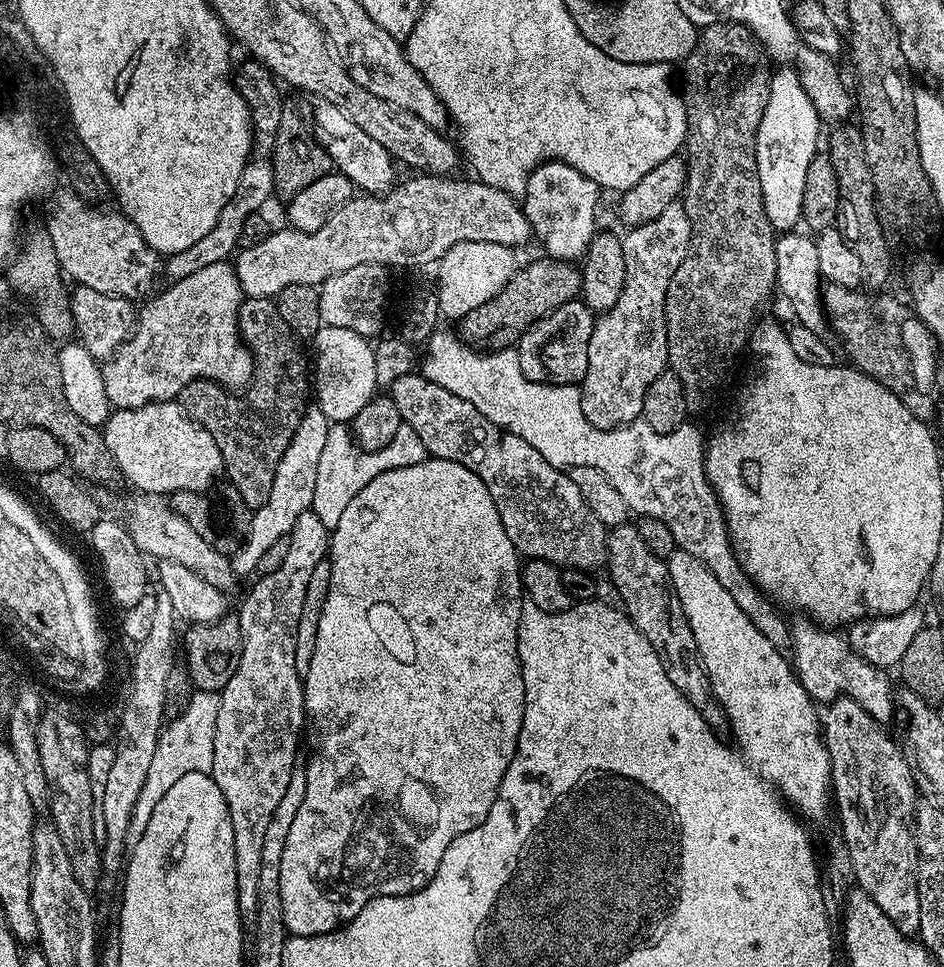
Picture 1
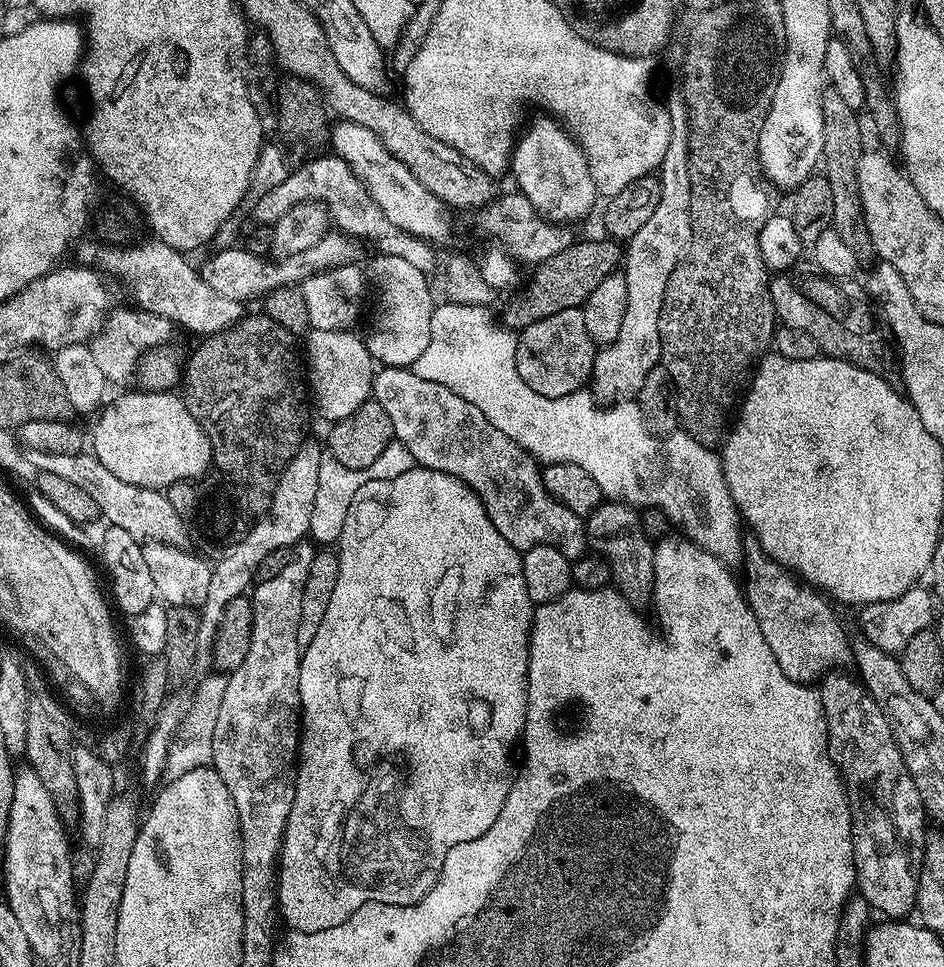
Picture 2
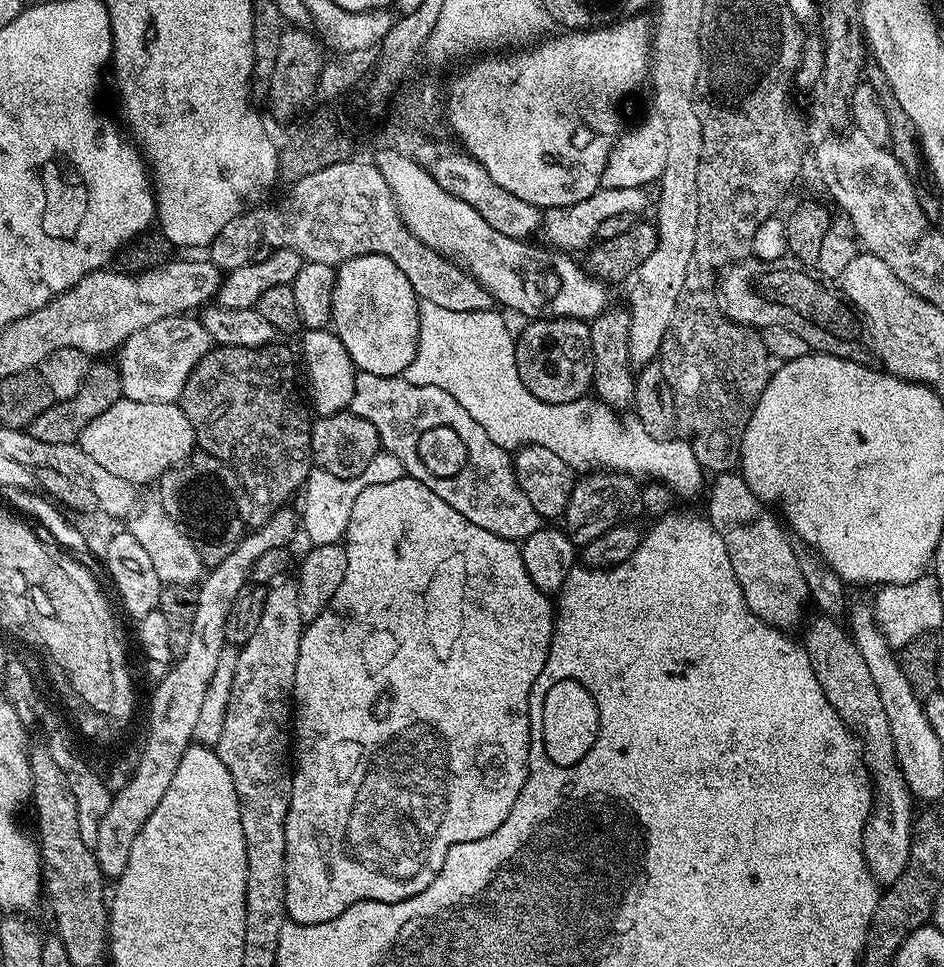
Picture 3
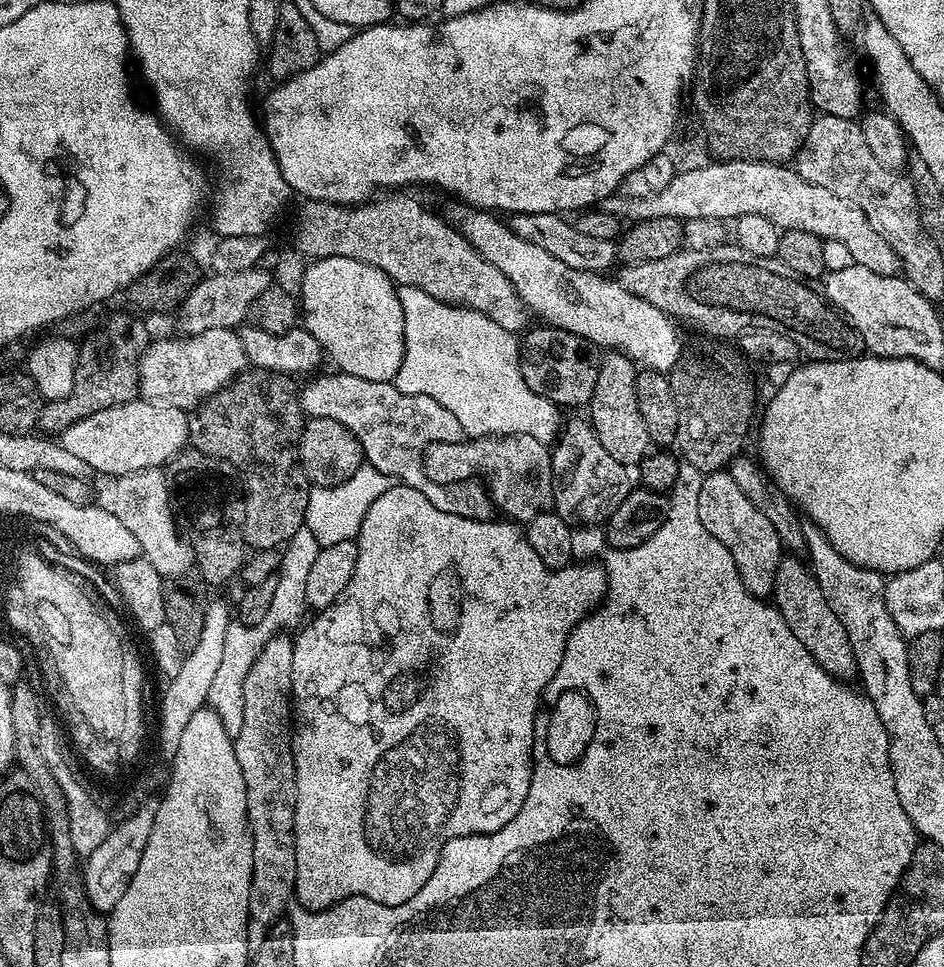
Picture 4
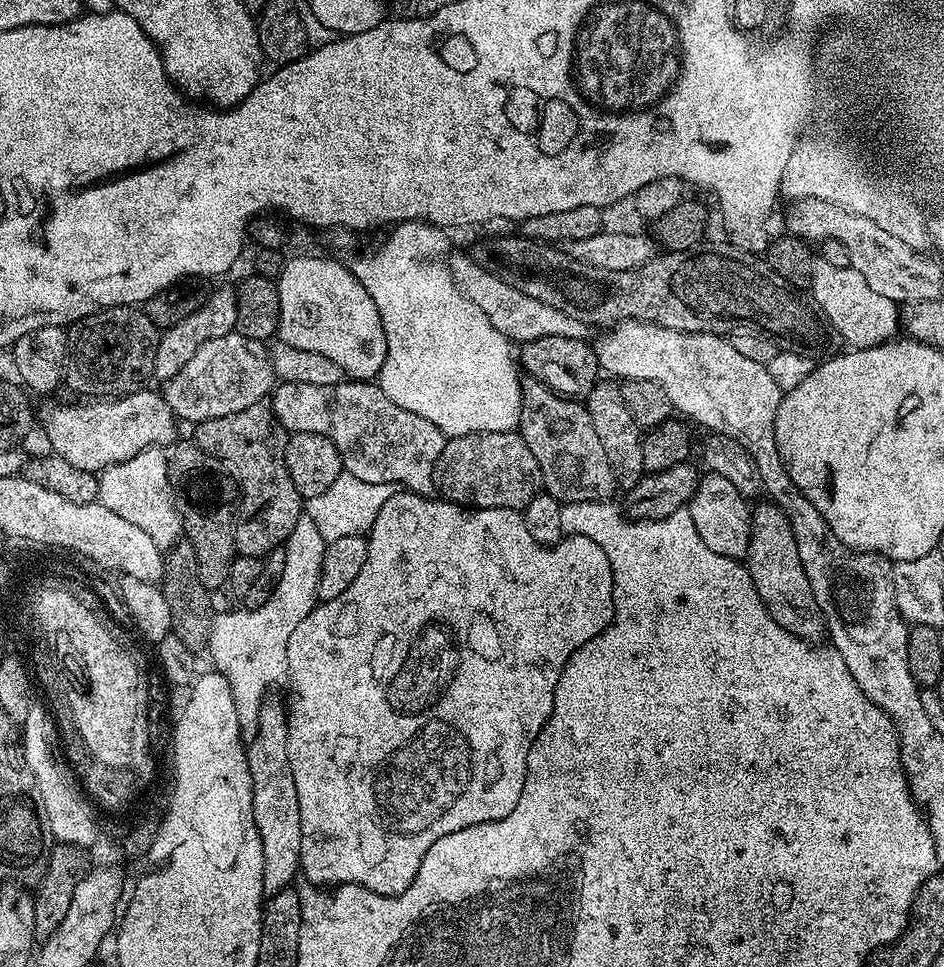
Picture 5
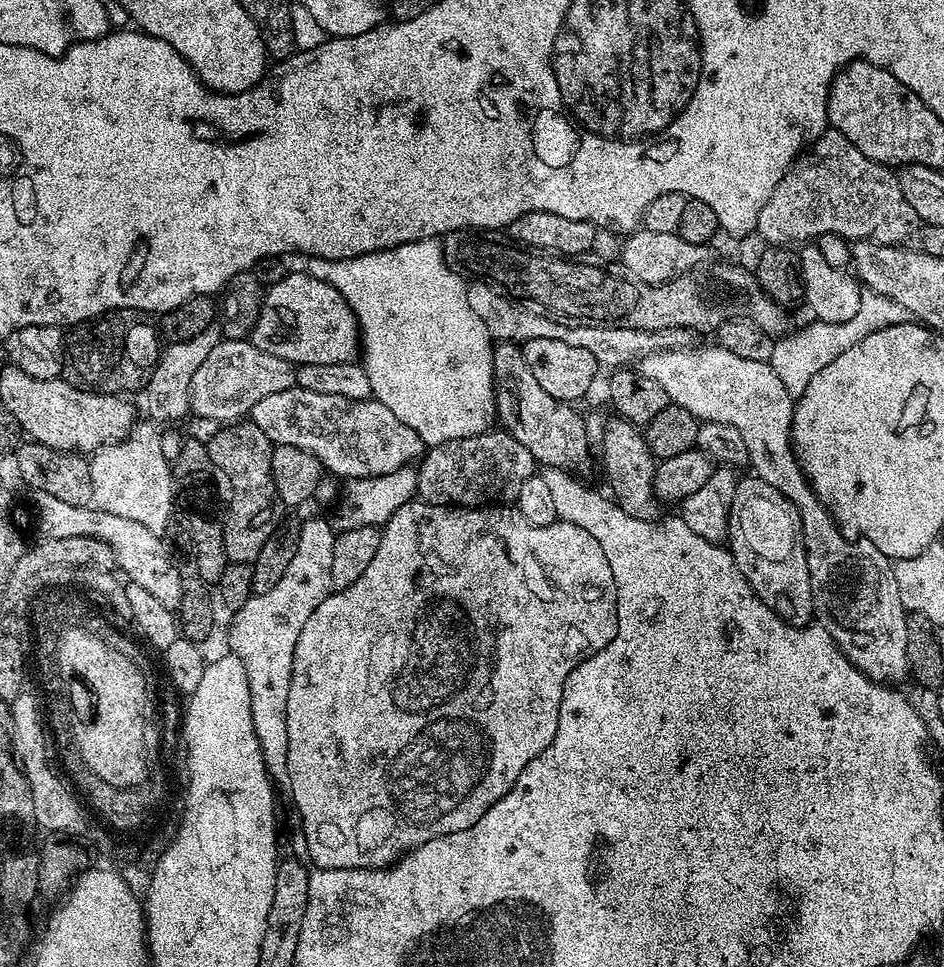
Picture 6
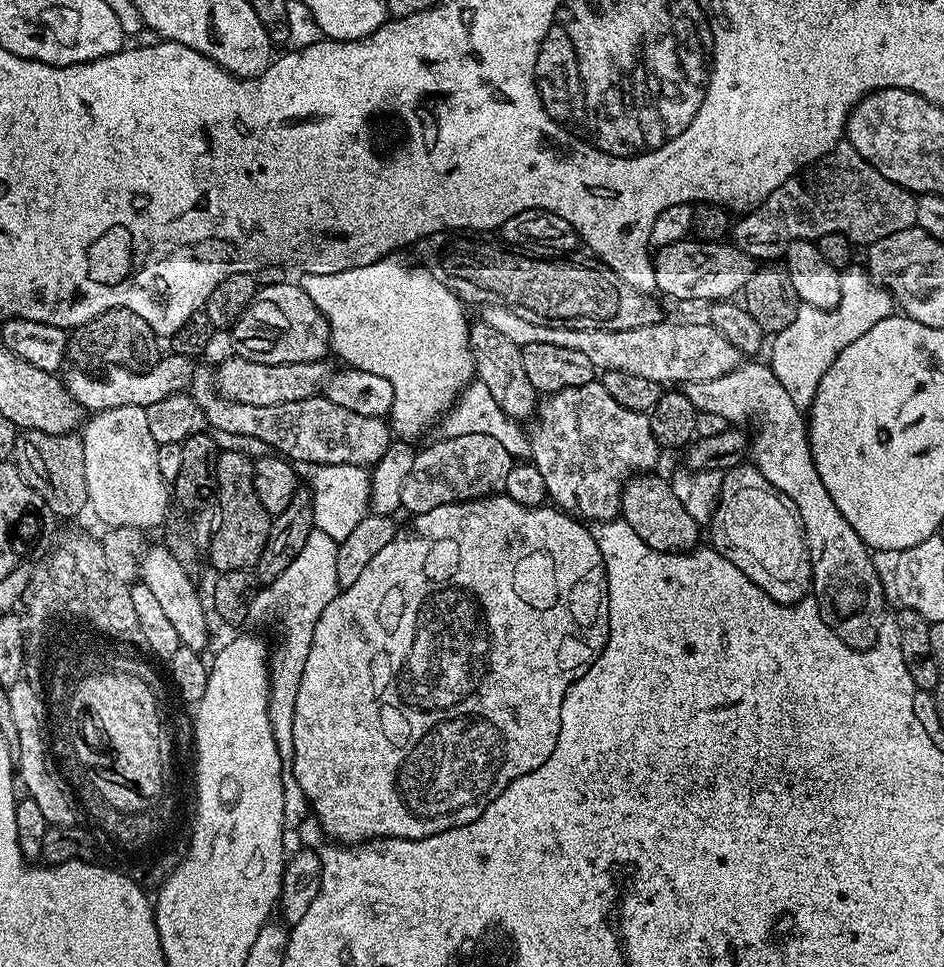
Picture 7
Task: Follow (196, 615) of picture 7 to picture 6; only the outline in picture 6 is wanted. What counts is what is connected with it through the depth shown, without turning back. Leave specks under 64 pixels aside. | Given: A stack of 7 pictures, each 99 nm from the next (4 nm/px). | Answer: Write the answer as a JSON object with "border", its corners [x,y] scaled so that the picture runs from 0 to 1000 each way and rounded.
{"border":[[[38,509],[38,542],[42,545],[42,554],[48,558],[91,556],[107,558],[120,570],[123,582],[136,590],[135,599],[150,606],[150,610],[163,614],[172,627],[186,631],[193,618],[193,598],[190,596],[188,576],[173,563],[171,551],[155,548],[147,540],[139,536],[129,536],[126,532],[117,532],[101,523],[74,523],[74,519],[65,519],[54,511]]]}

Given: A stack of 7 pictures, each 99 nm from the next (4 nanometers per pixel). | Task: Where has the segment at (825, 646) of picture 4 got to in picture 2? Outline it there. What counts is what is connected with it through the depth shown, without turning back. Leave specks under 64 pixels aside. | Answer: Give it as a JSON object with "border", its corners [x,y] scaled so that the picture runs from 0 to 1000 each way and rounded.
{"border":[[[882,693],[868,704],[867,715],[871,734],[875,738],[875,751],[877,752],[877,777],[881,779],[881,785],[886,787],[891,799],[896,804],[900,812],[901,822],[905,824],[905,839],[903,842],[903,874],[905,875],[905,891],[907,892],[907,913],[910,926],[915,927],[927,942],[933,943],[936,949],[958,949],[962,942],[970,939],[970,921],[975,919],[975,900],[979,896],[979,879],[981,876],[981,863],[979,865],[979,848],[981,849],[981,837],[977,825],[972,821],[972,813],[968,813],[968,805],[960,796],[960,788],[949,770],[949,764],[945,758],[943,747],[936,735],[932,733],[932,727],[927,720],[921,720],[919,713],[906,698],[897,699],[894,693]]]}

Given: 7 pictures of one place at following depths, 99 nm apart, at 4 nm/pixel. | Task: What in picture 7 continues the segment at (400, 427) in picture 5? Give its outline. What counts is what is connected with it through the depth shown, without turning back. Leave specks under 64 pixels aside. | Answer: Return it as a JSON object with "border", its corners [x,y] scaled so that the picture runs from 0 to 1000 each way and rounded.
{"border":[[[178,366],[175,372],[166,371],[151,383],[117,381],[105,387],[93,383],[76,383],[72,390],[67,390],[66,396],[86,422],[100,427],[121,424],[121,420],[158,422],[163,416],[172,416],[172,412],[194,406],[198,402],[195,400],[203,391],[201,408],[216,426],[217,435],[224,442],[226,438],[231,446],[243,447],[246,451],[264,451],[267,455],[276,455],[288,462],[285,464],[291,465],[306,477],[319,476],[322,482],[396,482],[409,469],[413,458],[413,443],[404,432],[388,432],[388,428],[375,428],[375,424],[354,420],[354,416],[346,414],[342,407],[329,410],[320,416],[303,416],[296,420],[261,420],[256,416],[245,418],[229,404],[226,386],[212,381],[204,387],[203,376],[200,369]]]}

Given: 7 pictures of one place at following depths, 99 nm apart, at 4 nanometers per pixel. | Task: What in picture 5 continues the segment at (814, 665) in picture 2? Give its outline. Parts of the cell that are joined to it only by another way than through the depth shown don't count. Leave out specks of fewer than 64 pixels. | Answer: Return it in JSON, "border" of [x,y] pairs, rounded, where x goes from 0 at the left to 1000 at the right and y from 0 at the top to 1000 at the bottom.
{"border":[[[756,488],[743,491],[739,507],[735,507],[727,522],[727,533],[735,544],[738,555],[756,569],[756,573],[774,579],[787,580],[792,574],[792,562],[797,558],[797,532],[794,521],[778,505],[772,495],[762,493]]]}

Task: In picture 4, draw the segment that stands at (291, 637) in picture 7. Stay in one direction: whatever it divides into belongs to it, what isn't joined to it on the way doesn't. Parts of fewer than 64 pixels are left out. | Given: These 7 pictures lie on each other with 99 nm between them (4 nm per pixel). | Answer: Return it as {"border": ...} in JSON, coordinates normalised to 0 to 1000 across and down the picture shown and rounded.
{"border":[[[325,544],[317,546],[310,554],[300,564],[297,571],[297,589],[292,593],[294,606],[290,609],[290,623],[286,623],[286,631],[282,631],[282,639],[272,645],[256,645],[247,643],[239,651],[239,664],[235,671],[235,685],[222,708],[219,731],[226,732],[235,743],[235,751],[239,751],[242,760],[250,762],[252,755],[256,755],[256,709],[261,709],[261,697],[265,697],[265,689],[269,689],[269,680],[282,668],[284,661],[293,657],[298,651],[305,651],[308,645],[319,644],[318,636],[324,633],[324,598],[333,577],[337,577],[339,563],[328,552]]]}

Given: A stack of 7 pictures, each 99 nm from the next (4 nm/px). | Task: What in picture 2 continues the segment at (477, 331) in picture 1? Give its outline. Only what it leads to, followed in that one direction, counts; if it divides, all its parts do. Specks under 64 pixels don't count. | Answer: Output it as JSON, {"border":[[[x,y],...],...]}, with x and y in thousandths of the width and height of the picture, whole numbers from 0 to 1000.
{"border":[[[639,246],[640,248],[614,248],[611,247],[600,259],[595,259],[595,263],[587,263],[587,267],[578,267],[578,271],[574,271],[567,278],[568,281],[564,285],[564,291],[556,296],[555,302],[548,301],[542,311],[534,319],[533,338],[550,341],[561,337],[566,333],[570,333],[574,329],[583,329],[583,325],[591,325],[591,321],[604,321],[605,319],[613,319],[618,315],[621,308],[625,308],[625,304],[629,304],[629,300],[633,297],[633,292],[638,292],[638,287],[642,287],[647,281],[654,280],[659,273],[659,256],[654,249],[647,246]]]}

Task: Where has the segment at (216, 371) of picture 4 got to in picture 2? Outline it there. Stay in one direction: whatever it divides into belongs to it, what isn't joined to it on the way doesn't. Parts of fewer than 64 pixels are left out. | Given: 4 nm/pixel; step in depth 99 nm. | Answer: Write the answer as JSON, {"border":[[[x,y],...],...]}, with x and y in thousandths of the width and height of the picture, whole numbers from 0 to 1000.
{"border":[[[141,317],[127,319],[113,324],[107,334],[106,342],[97,349],[95,359],[104,380],[114,392],[115,398],[131,397],[136,392],[143,390],[146,377],[159,362],[168,361],[182,347],[184,336],[174,327],[162,323],[143,321]]]}

